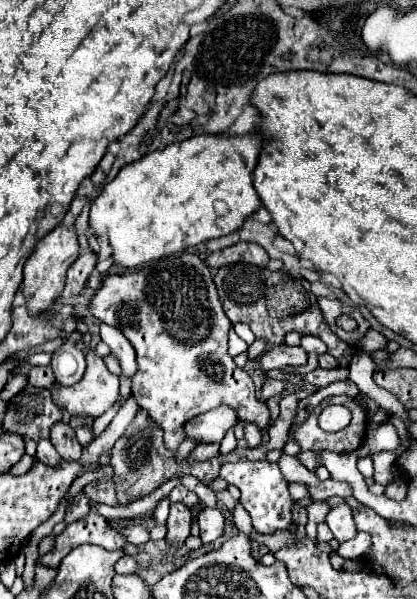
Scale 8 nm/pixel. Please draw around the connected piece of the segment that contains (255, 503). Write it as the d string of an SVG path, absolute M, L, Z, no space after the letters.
M268 460L262 462L226 462L222 464L222 470L218 474L224 482L234 484L240 490L240 504L250 514L252 526L260 534L274 534L276 530L284 530L292 524L290 512L294 506L294 500L288 494L288 482L284 480L278 464L272 464Z

